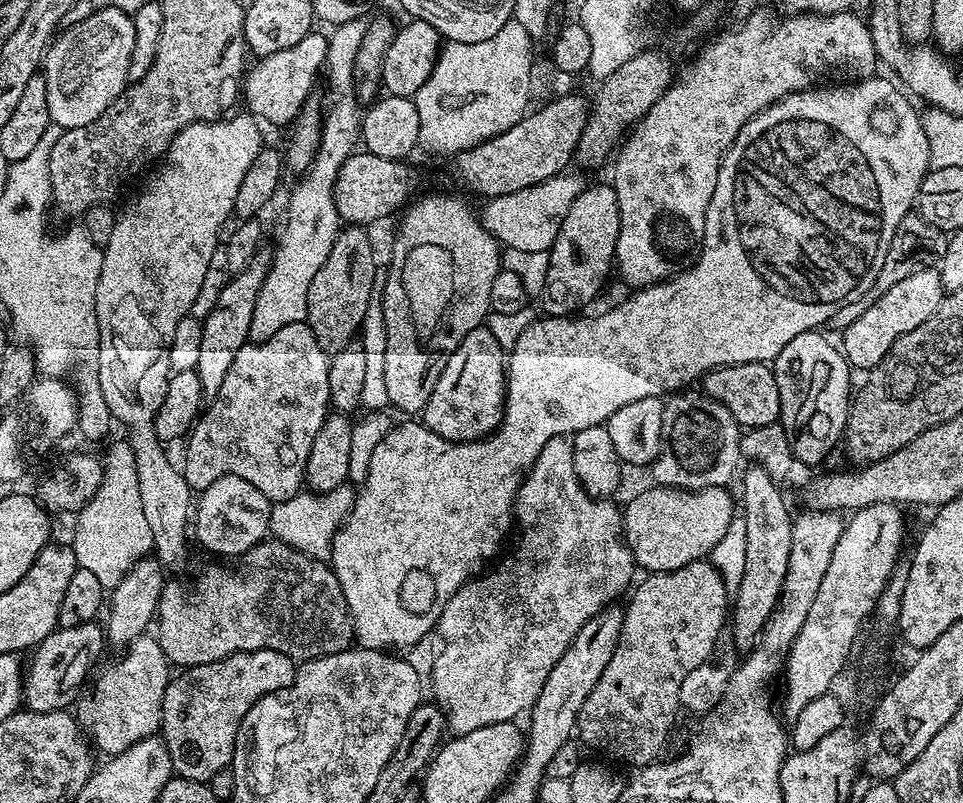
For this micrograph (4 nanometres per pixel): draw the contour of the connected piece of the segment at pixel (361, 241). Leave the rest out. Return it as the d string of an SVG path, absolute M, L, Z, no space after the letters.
M344 226L336 233L334 246L326 254L322 270L314 274L310 290L306 290L306 323L318 338L318 346L329 357L338 354L351 340L357 339L367 307L370 306L372 289L377 287L376 252L372 249L369 229L364 226Z

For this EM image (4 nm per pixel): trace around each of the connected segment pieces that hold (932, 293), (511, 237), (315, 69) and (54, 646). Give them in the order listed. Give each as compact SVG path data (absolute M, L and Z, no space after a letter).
M935 267L919 268L917 272L910 274L910 278L902 278L902 282L890 286L890 290L886 290L886 294L882 294L882 298L878 298L878 302L874 302L870 310L866 310L866 314L862 314L855 322L850 322L848 328L843 329L844 359L853 369L867 370L878 366L878 362L886 358L890 346L894 346L894 342L898 342L902 334L910 334L910 330L922 326L922 322L926 322L926 318L930 318L930 314L938 310L945 295L939 271Z
M561 174L546 182L526 186L526 190L514 190L514 194L491 197L485 203L488 205L479 209L480 223L496 239L496 243L504 248L547 252L552 247L554 238L558 238L558 230L562 230L566 210L574 206L574 198L578 198L578 194L586 186L586 180L582 177L568 175Z
M313 30L302 38L302 42L294 42L286 50L278 50L274 54L257 59L256 65L247 69L242 80L242 100L248 103L247 111L257 121L268 124L291 125L299 116L305 104L309 103L312 87L316 79L321 79L322 69L328 58L328 36Z
M93 622L69 628L57 627L56 631L36 645L31 653L32 661L27 661L24 674L22 704L27 711L63 712L77 703L78 697L85 691L93 675L92 667L99 662L100 655L103 654L104 648L106 649L106 632L98 625L99 623Z

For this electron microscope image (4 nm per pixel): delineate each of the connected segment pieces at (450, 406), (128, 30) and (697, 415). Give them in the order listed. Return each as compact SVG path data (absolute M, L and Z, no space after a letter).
M481 326L470 330L470 334L466 334L466 338L462 338L462 342L458 346L458 350L454 350L454 354L450 354L450 362L446 362L446 370L442 370L442 378L438 378L438 386L434 386L434 394L430 394L430 402L426 402L422 413L422 423L430 430L434 430L434 434L438 434L447 440L454 442L470 442L471 440L482 440L492 435L499 428L500 423L504 420L504 401L506 399L506 350L498 344L498 341L490 330Z
M103 8L82 22L67 25L44 53L42 74L46 78L49 121L62 130L94 122L128 87L133 52L134 22L122 10Z
M692 391L673 393L665 399L663 420L666 423L664 430L666 443L661 445L660 453L651 465L650 471L655 478L653 481L661 487L684 488L688 491L725 487L735 472L739 460L742 460L740 450L742 430L726 406L722 406L716 399L710 399L702 392Z

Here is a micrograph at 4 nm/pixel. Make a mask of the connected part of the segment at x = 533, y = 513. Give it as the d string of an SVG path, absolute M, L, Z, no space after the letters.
M556 436L550 442L546 442L546 446L542 446L542 454L538 454L534 466L528 469L516 495L514 524L518 532L520 528L520 537L516 540L516 549L504 561L502 561L503 559L499 561L499 564L501 563L500 568L494 569L493 572L485 571L483 574L466 581L452 595L450 602L446 602L446 606L442 610L438 633L440 632L441 638L444 639L444 645L441 646L440 644L436 653L430 687L432 687L433 694L436 695L433 696L435 703L439 704L441 710L444 711L446 728L452 736L470 734L470 730L478 730L482 726L490 726L498 722L515 721L516 715L523 708L524 711L531 709L532 703L538 698L538 694L542 694L542 686L546 686L546 678L550 678L550 670L554 670L554 662L558 662L558 658L562 658L562 654L566 654L566 650L570 646L570 642L574 642L578 630L582 630L584 623L594 614L615 605L619 601L616 599L620 595L623 597L633 583L634 561L632 551L628 549L628 543L624 541L624 517L621 509L615 508L611 504L613 502L611 499L592 497L580 484L580 480L575 474L572 443L571 439Z

